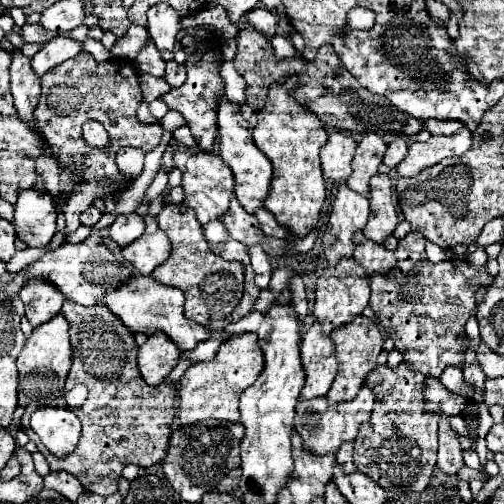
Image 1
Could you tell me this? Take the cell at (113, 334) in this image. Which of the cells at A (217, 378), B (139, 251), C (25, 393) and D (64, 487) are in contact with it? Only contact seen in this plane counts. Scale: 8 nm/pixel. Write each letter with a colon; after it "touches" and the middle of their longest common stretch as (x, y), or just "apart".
A: touches (177, 400)
B: apart
C: touches (70, 346)
D: touches (70, 474)

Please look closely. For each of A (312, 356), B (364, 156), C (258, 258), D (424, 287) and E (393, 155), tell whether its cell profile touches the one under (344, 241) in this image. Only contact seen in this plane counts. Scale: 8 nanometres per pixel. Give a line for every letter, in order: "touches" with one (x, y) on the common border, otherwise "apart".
A: apart
B: touches (355, 190)
C: apart
D: apart
E: apart

